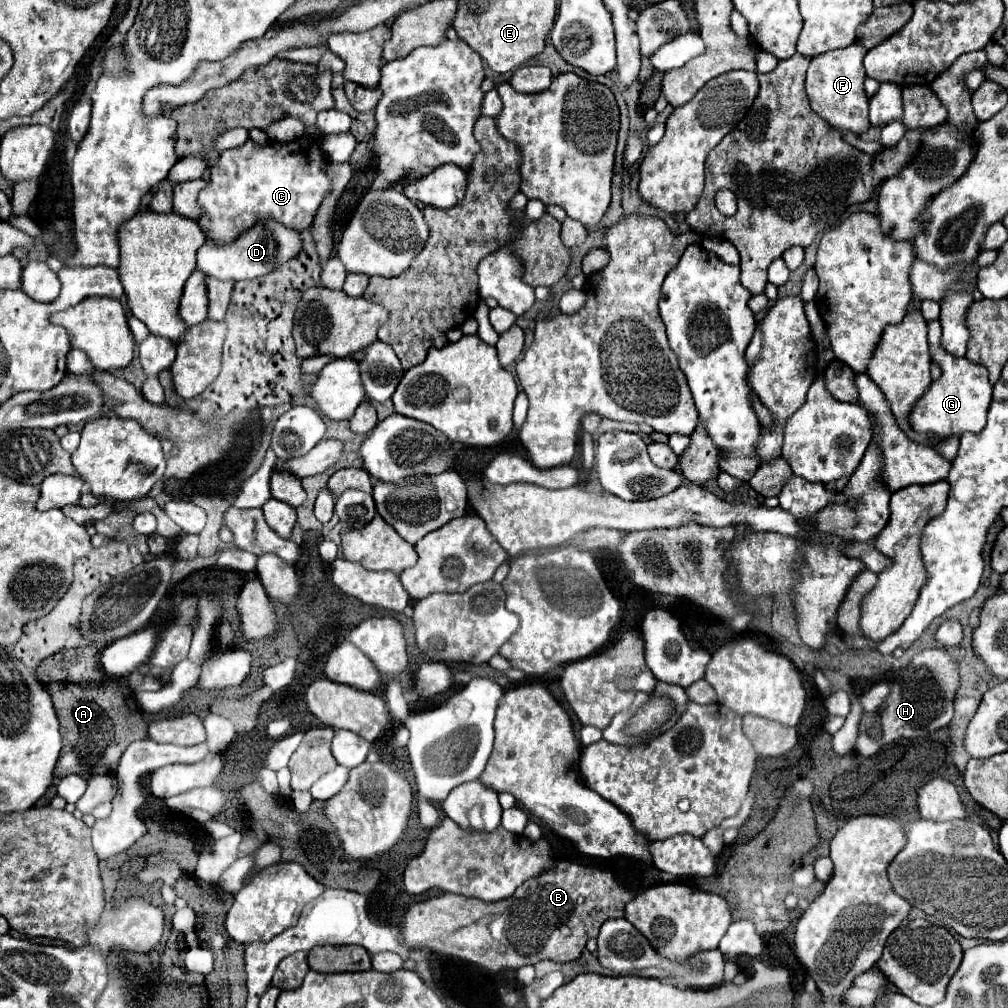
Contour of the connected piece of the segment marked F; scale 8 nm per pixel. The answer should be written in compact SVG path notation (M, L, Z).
M851 44L843 50L831 50L813 56L811 66L807 70L807 94L811 100L811 108L837 130L851 130L855 134L861 134L867 132L869 128L869 116L867 116L869 100L863 90L865 54L867 48L863 48L861 44Z

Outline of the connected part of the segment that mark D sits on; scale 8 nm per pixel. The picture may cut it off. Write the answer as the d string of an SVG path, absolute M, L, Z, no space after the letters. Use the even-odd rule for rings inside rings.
M265 220L249 228L245 234L241 234L233 244L213 244L205 242L197 250L197 266L213 278L219 280L251 280L257 276L263 276L277 268L279 264L295 258L301 250L301 236L295 230L285 228L283 224L275 220Z

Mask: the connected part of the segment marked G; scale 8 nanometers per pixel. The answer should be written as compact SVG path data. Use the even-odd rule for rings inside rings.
M939 320L929 322L929 346L931 346L931 358L937 362L943 370L941 378L931 382L923 398L915 402L909 414L909 426L919 434L935 434L939 440L945 440L949 436L961 436L965 432L981 432L985 428L989 404L991 404L991 392L993 386L987 378L987 368L967 362L965 358L955 358L947 354L943 348L939 348L941 338L941 324Z

